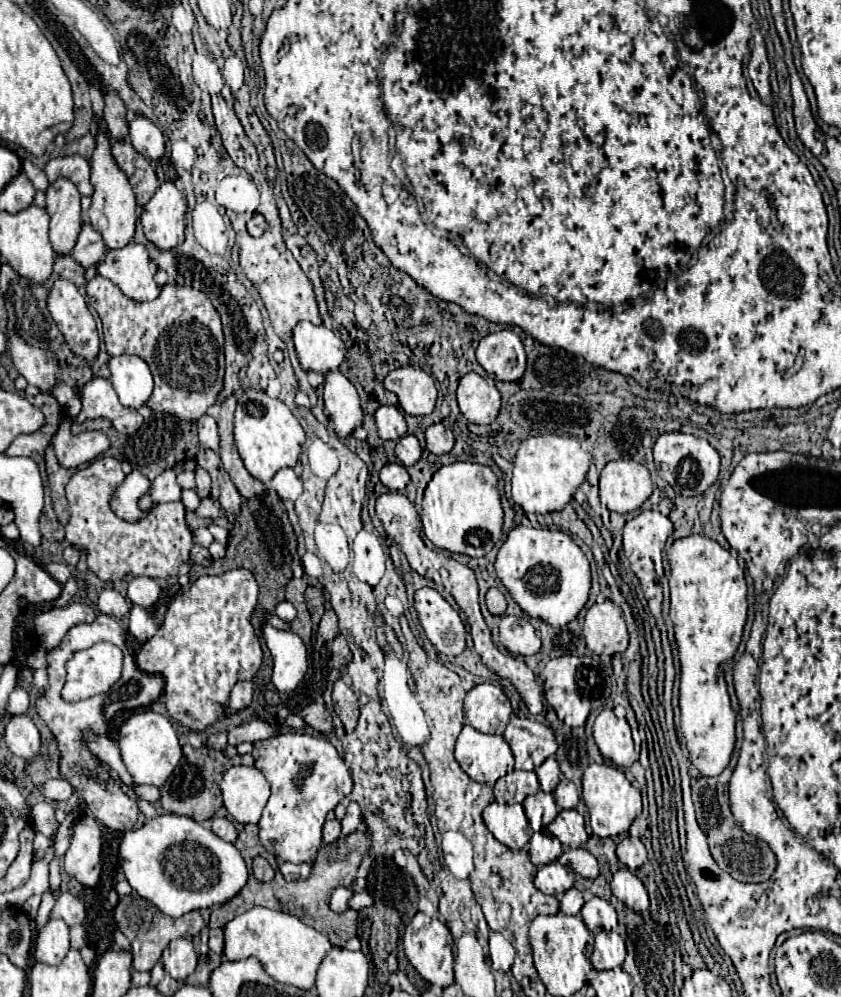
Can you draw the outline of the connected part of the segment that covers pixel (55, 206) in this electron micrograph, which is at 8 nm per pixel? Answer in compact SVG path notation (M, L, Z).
M58 179L48 187L46 211L50 215L50 243L56 255L70 255L84 225L80 193L68 179Z

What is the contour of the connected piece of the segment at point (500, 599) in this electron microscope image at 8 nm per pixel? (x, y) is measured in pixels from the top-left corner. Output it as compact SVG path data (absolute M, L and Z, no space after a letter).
M496 587L488 589L486 605L488 605L488 611L492 615L504 615L504 611L506 611L506 599L504 599L504 595Z

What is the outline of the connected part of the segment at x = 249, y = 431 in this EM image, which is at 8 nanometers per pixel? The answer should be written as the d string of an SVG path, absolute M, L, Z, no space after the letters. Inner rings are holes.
M242 391L238 395L234 415L234 441L246 471L254 479L266 485L270 483L270 479L276 475L278 469L294 467L298 463L304 439L306 435L300 421L280 399L268 397L264 391Z

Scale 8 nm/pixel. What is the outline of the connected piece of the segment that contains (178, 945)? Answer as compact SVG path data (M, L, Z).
M176 939L170 941L164 949L160 963L164 971L170 973L176 981L184 981L196 969L196 953L190 939Z

